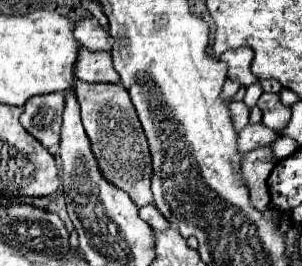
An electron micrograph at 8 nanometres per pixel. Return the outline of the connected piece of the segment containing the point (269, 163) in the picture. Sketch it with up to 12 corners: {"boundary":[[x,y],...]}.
{"boundary":[[271,146],[243,156],[241,172],[251,204],[271,208],[267,180],[279,160]]}

